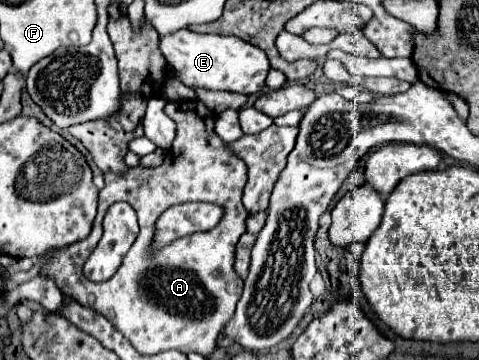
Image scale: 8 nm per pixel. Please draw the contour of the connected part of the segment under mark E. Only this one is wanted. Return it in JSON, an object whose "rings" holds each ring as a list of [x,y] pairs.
{"rings":[[[189,29],[175,31],[159,39],[159,49],[167,63],[177,71],[177,77],[187,87],[205,87],[213,91],[233,91],[243,95],[253,95],[265,89],[265,77],[269,73],[267,55],[245,43],[239,37],[223,35],[201,35]]]}

